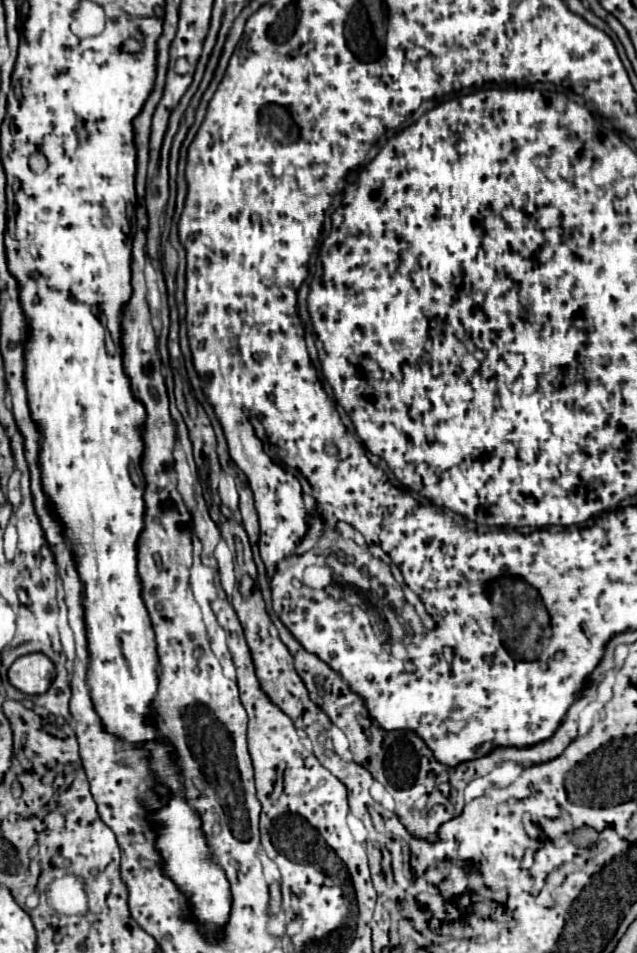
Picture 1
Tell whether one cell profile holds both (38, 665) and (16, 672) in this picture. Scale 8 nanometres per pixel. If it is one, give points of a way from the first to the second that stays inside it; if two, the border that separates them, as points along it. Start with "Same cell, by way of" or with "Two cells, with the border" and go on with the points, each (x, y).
Same cell, by way of (25, 669)

